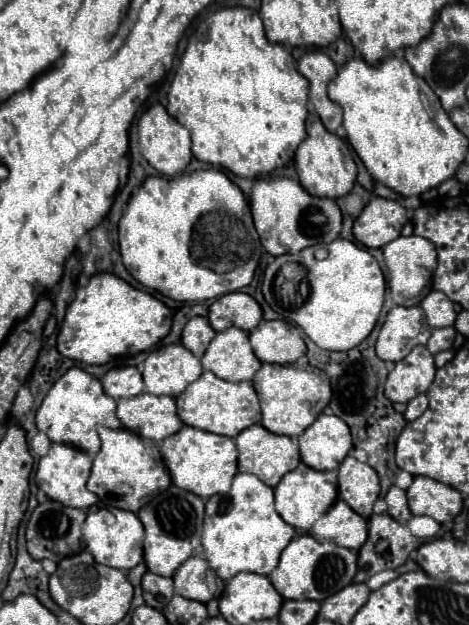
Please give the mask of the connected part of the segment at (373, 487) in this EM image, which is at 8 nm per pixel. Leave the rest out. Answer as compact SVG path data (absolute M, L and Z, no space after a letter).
M351 456L339 464L339 496L363 518L371 516L373 502L379 496L377 472Z

